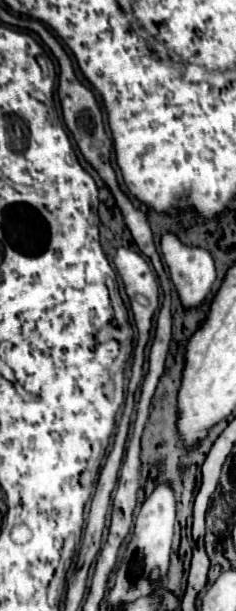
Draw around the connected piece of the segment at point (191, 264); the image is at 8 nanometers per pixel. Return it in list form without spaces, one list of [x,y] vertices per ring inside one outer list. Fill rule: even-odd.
[[[171,232],[161,238],[161,252],[183,308],[199,308],[209,296],[217,278],[209,252],[181,244]]]

